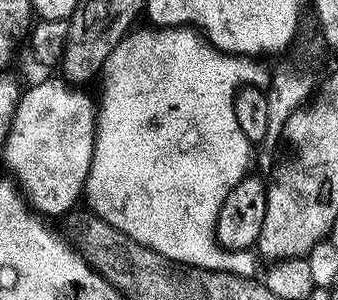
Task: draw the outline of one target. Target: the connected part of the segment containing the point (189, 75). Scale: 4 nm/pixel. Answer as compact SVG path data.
M157 27L151 32L143 33L139 38L128 35L123 42L111 53L110 64L116 65L111 78L107 81L107 87L103 91L103 102L97 105L97 120L95 122L95 146L93 147L93 163L87 176L87 188L85 201L88 201L90 212L97 217L102 217L113 227L117 227L125 235L132 237L137 243L141 243L150 249L157 249L159 253L168 259L178 259L183 263L213 263L214 268L221 273L235 273L238 277L254 278L255 261L257 257L251 249L227 252L216 244L215 225L218 223L218 213L222 204L228 198L230 191L248 176L251 165L251 152L253 146L245 134L241 132L241 126L237 124L235 114L235 96L244 87L263 87L268 84L268 70L263 70L259 63L247 57L237 57L230 53L222 53L214 45L208 43L196 30L190 27Z

